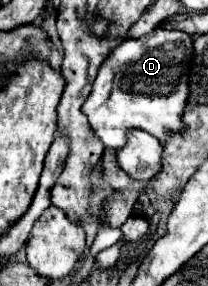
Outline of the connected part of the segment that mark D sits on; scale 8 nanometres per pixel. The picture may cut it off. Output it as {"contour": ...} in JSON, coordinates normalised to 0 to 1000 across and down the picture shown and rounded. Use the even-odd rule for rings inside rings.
{"contour":[[[779,94],[663,136],[606,136],[529,178],[529,199],[471,241],[442,325],[394,367],[394,395],[500,514],[577,521],[635,444],[712,458],[760,486],[817,479],[817,458],[885,458],[875,395],[913,325],[894,248],[913,248],[923,185],[913,122]]]}

